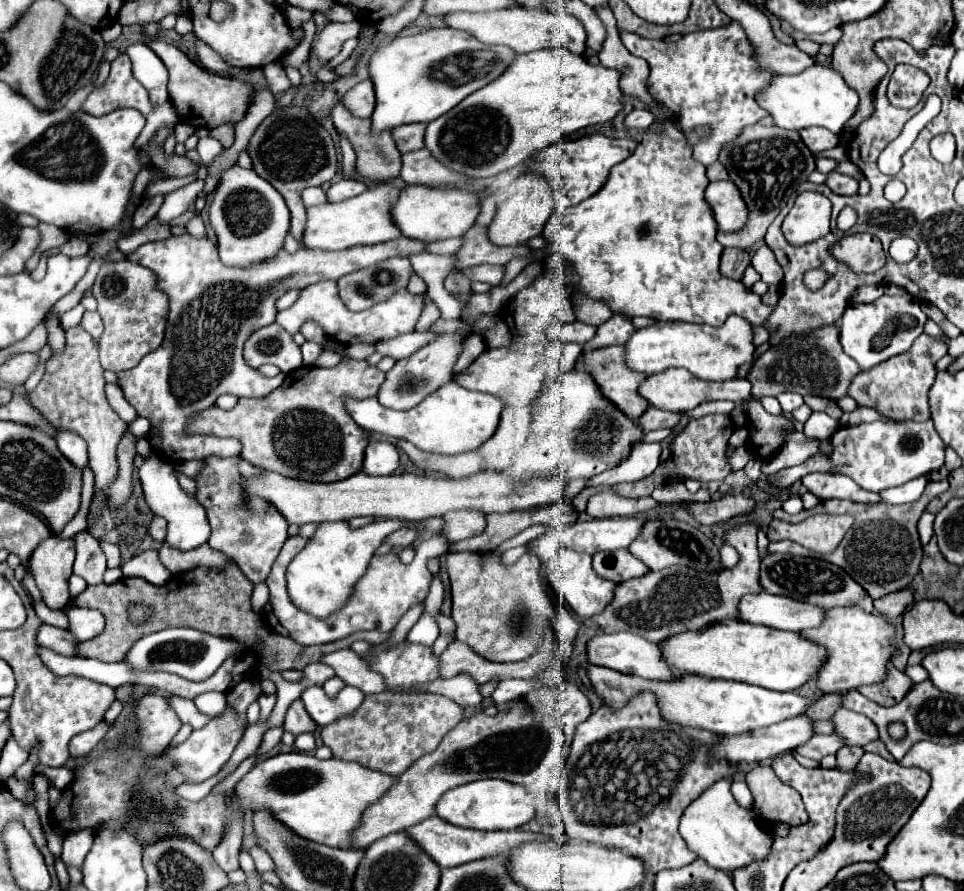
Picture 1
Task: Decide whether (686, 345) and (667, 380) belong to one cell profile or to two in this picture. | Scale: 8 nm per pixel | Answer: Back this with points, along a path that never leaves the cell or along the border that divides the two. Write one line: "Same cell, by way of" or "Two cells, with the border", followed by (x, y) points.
Two cells, with the border (647, 376), (661, 373), (666, 371), (666, 369), (682, 368), (687, 369), (687, 372), (706, 381), (737, 379)

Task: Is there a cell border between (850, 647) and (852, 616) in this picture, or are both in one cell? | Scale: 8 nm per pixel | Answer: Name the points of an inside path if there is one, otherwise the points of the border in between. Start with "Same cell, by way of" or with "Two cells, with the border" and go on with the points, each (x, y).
Same cell, by way of (849, 632)

